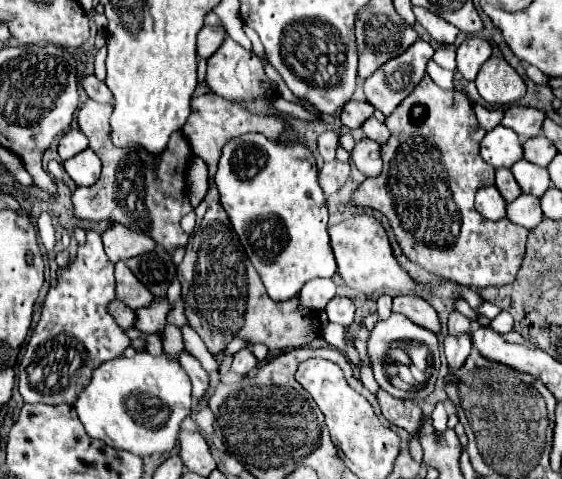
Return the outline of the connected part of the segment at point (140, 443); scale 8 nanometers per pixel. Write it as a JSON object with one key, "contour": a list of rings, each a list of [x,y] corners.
{"contour":[[[167,323],[162,342],[161,357],[137,353],[131,359],[117,357],[97,367],[91,383],[75,401],[75,411],[93,439],[141,457],[167,453],[175,447],[179,425],[191,413],[191,383],[173,359],[183,349],[179,329]]]}

